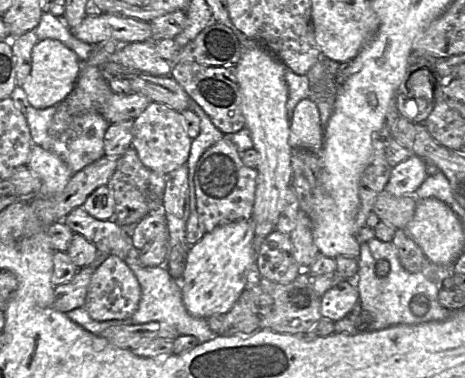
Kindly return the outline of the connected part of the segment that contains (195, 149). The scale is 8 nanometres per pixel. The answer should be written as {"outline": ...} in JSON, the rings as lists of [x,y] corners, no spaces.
{"outline":[[[190,98],[191,109],[200,119],[200,133],[192,140],[190,155],[187,161],[188,168],[188,186],[189,186],[189,207],[190,213],[196,212],[196,195],[194,185],[194,172],[196,165],[202,154],[211,146],[216,144],[222,138],[228,136],[221,132],[211,121],[205,111]]]}

